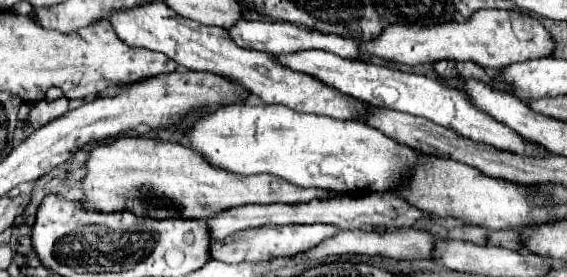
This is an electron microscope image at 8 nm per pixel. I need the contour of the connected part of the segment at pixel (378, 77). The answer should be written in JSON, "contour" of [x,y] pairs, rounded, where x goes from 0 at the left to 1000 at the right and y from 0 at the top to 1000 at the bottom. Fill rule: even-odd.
{"contour":[[[534,181],[534,188],[517,188],[517,195],[492,195],[485,202],[489,224],[517,260],[545,267],[556,289],[570,296],[573,310],[584,310],[612,347],[623,347],[637,368],[647,368],[665,390],[686,390],[728,419],[753,426],[774,455],[795,462],[806,484],[831,498],[838,513],[855,513],[862,527],[873,527],[880,542],[894,542],[905,556],[922,556],[922,563],[965,563],[968,549],[958,527],[937,520],[926,498],[919,498],[912,477],[898,469],[898,455],[862,426],[862,412],[841,397],[820,339],[778,310],[767,282],[739,274],[739,267],[721,267],[707,260],[697,245],[683,245],[672,231],[654,231],[654,224],[637,224],[637,217],[608,217],[594,195],[573,188],[573,181]]]}

